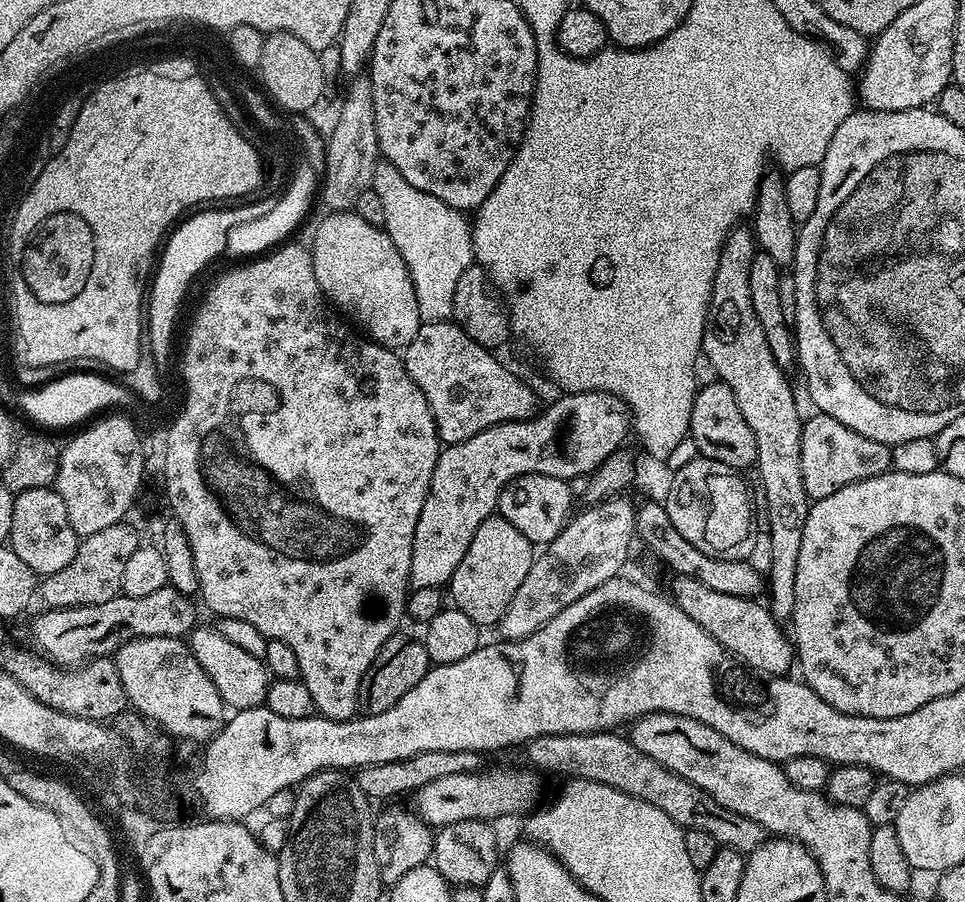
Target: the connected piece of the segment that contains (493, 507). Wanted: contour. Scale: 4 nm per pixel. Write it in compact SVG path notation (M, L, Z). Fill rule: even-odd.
M570 392L560 394L560 397L543 412L544 409L539 414L531 416L529 420L507 420L505 424L495 424L478 434L474 434L474 438L466 438L466 442L449 444L441 451L440 457L438 457L434 466L434 474L430 478L430 490L426 494L426 502L422 502L422 514L418 514L418 526L414 530L414 546L412 547L412 557L410 558L410 584L412 588L430 586L431 588L443 589L451 581L454 570L458 570L458 562L462 562L462 558L466 555L466 550L470 547L470 542L474 539L474 533L478 531L478 526L482 526L482 522L486 522L486 518L497 511L502 490L512 483L517 476L546 474L550 478L558 478L569 482L575 481L575 476L585 475L584 477L587 477L595 472L601 464L604 464L609 458L621 451L620 443L627 436L630 436L630 429L632 428L632 414L628 411L626 402L612 392Z

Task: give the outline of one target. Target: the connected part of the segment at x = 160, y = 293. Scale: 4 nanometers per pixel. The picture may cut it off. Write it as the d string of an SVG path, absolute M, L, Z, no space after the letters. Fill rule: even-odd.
M271 199L260 200L257 204L248 204L245 208L236 208L240 206L216 206L213 207L216 208L213 212L200 210L192 214L197 214L197 216L189 215L187 218L181 219L171 229L170 235L163 245L162 255L159 257L158 267L154 272L154 279L150 284L150 295L154 298L154 303L152 303L152 343L155 344L156 353L158 353L160 358L169 358L170 356L168 347L172 344L172 327L178 324L178 319L173 315L173 309L176 308L177 297L180 296L181 289L184 289L185 280L188 280L188 277L192 276L196 268L204 264L204 261L208 260L212 256L212 253L220 256L227 249L228 235L230 234L230 230L234 230L234 226L238 226L242 222L250 222L254 218L262 218L262 214L270 214L272 206L273 201Z

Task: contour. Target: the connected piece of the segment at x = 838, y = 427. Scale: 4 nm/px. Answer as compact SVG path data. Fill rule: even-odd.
M816 412L803 421L800 430L800 465L802 486L806 486L809 501L821 500L834 494L834 490L842 490L842 486L889 471L892 450L889 445L874 442L874 438L866 438L866 434L850 430L850 426L842 426L838 418Z

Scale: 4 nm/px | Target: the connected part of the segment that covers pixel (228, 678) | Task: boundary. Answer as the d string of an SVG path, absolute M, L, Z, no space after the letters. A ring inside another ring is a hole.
M219 627L193 628L190 633L190 647L194 658L198 658L198 666L206 670L210 682L214 682L218 694L229 709L258 708L267 701L270 673L263 660L254 658L254 654L246 654L246 650L230 642L230 638L226 638L226 634L222 634Z

